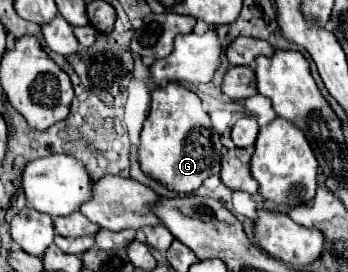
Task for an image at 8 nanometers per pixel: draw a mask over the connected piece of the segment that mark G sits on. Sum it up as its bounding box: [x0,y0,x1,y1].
[141,83,221,193]

